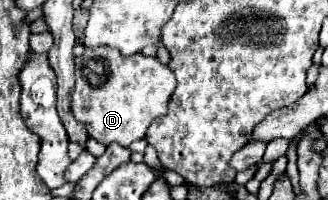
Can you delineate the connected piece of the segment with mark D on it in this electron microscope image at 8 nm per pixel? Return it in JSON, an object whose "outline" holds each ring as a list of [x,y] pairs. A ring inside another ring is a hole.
{"outline":[[[108,46],[86,48],[84,54],[76,58],[72,112],[78,122],[86,124],[88,134],[104,146],[112,142],[130,146],[134,140],[146,136],[150,122],[166,114],[176,84],[174,72],[156,56],[144,56],[138,52],[126,58]]]}

